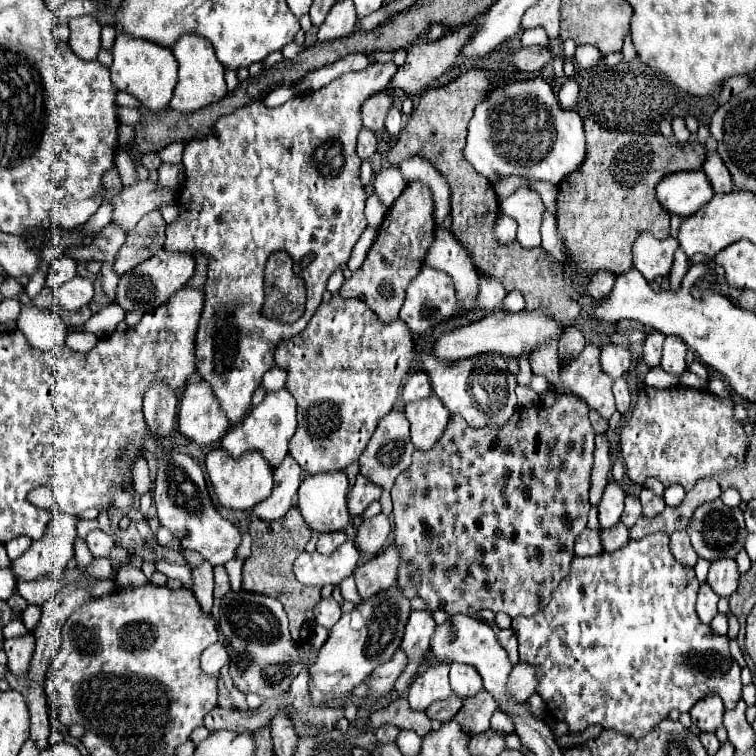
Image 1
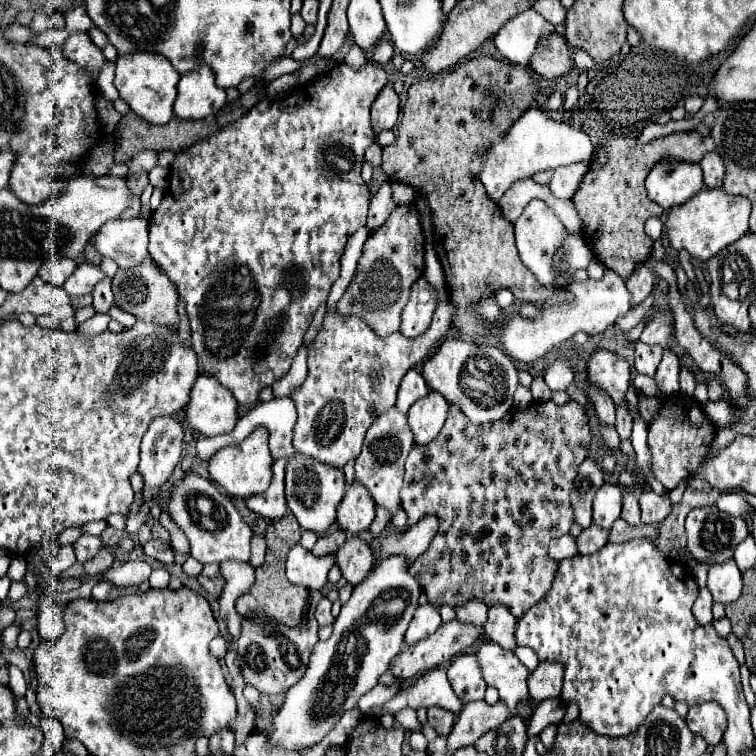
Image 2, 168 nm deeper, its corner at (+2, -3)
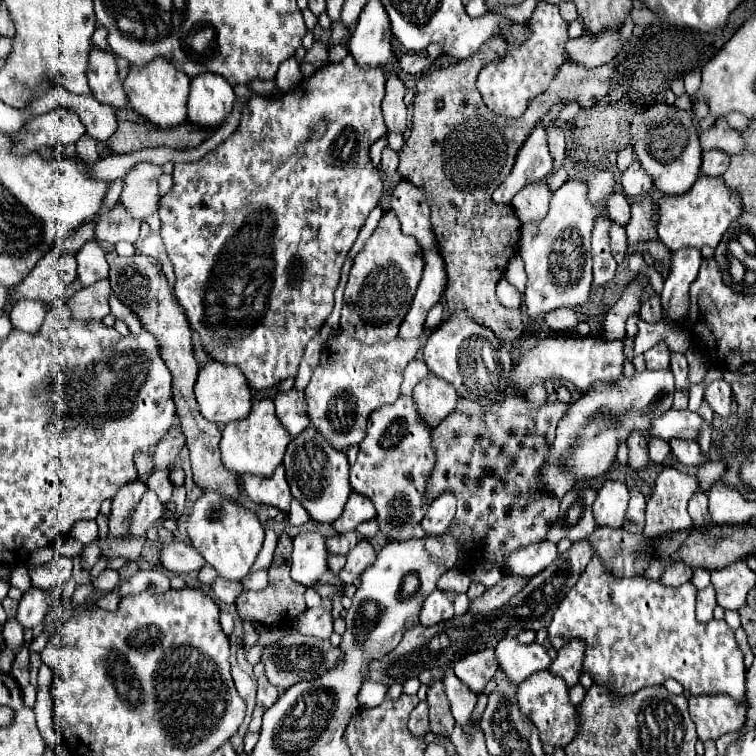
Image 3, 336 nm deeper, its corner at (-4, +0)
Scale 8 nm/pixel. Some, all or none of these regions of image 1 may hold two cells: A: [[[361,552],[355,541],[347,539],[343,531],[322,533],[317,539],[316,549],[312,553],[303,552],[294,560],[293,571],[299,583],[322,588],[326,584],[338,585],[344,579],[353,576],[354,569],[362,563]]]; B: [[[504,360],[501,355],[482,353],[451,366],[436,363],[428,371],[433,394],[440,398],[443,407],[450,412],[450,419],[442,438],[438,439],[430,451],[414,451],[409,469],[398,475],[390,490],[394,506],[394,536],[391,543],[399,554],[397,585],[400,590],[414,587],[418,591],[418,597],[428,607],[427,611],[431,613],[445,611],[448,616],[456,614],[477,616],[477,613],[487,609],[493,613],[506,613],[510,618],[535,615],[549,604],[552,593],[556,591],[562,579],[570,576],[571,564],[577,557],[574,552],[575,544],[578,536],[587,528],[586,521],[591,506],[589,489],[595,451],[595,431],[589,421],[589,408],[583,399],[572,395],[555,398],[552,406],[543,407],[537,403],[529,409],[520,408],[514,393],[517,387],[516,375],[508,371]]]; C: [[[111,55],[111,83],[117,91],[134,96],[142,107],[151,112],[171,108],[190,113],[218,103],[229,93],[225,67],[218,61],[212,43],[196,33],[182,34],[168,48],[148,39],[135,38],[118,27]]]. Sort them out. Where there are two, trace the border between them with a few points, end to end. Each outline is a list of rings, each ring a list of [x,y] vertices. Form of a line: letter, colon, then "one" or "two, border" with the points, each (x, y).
A: two, border (347, 539), (330, 554), (322, 554), (315, 551)
B: two, border (519, 408), (504, 425), (495, 428), (491, 425), (471, 427), (458, 415), (450, 416)
C: two, border (169, 48), (178, 65), (176, 83), (168, 104), (169, 107)

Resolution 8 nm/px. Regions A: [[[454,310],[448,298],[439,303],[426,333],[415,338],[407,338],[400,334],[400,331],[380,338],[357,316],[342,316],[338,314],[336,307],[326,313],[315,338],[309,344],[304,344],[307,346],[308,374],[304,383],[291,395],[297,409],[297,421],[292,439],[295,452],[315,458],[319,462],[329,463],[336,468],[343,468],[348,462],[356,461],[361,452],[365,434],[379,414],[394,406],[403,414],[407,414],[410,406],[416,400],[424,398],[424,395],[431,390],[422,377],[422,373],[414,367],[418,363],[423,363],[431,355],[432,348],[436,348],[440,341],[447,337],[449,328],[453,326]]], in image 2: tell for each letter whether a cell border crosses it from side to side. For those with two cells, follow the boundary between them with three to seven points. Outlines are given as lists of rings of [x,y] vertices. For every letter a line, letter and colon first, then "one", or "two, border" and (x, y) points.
A: two, border (413, 368), (399, 381), (395, 405)

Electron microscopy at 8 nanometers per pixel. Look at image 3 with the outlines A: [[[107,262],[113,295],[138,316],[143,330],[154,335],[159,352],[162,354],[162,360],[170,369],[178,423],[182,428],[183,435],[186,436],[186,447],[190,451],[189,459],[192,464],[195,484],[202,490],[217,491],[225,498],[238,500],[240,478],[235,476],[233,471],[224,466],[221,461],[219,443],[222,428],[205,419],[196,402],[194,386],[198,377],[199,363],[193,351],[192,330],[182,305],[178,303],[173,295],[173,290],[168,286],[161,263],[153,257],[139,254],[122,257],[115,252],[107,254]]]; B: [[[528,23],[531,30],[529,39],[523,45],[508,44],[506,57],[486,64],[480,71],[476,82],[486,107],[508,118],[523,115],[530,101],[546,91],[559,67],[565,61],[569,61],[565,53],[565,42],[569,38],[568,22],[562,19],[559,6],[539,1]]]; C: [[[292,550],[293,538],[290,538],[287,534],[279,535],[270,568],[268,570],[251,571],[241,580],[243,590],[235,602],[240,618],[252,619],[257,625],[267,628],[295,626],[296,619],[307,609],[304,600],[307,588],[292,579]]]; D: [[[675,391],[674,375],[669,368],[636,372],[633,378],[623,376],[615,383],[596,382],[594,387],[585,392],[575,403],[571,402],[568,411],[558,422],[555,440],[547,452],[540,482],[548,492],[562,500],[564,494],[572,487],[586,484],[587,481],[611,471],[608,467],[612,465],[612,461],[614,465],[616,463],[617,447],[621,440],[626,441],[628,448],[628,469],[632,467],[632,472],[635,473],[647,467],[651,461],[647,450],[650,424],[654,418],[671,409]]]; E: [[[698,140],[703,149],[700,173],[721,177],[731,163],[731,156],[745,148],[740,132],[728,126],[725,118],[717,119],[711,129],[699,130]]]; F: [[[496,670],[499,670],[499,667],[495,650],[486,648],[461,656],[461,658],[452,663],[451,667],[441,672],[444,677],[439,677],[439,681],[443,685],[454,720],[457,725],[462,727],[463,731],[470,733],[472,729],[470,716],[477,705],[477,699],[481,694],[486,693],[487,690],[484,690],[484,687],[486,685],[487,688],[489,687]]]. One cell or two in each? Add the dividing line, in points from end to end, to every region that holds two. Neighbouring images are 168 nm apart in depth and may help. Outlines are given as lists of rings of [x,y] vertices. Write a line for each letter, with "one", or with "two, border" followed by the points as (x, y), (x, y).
A: one
B: one
C: two, border (267, 570), (268, 581), (263, 588), (259, 590), (243, 590)
D: two, border (647, 439), (636, 429), (633, 429), (625, 440)
E: two, border (703, 151), (718, 149), (723, 150), (730, 156)
F: two, border (451, 666), (453, 672), (474, 693), (479, 695)

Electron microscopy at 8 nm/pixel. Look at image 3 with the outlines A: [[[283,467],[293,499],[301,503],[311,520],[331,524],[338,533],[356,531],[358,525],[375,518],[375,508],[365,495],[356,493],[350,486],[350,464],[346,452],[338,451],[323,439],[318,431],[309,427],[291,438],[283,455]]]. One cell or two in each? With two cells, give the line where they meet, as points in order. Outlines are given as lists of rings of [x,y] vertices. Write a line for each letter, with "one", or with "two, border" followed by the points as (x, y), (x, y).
A: two, border (353, 491), (345, 502), (341, 513), (332, 524)

